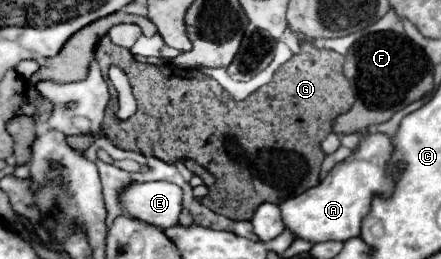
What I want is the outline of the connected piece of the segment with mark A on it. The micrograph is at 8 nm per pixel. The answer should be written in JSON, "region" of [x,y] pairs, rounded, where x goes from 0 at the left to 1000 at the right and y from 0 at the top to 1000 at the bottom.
{"region":[[[866,510],[825,517],[807,579],[780,625],[762,633],[721,718],[667,764],[653,764],[649,780],[635,788],[649,880],[658,880],[676,919],[703,934],[735,934],[735,927],[785,934],[794,919],[816,911],[821,849],[839,819],[844,764],[853,757],[884,764],[921,641],[912,618],[889,625],[893,579],[898,579],[893,548],[880,517]]]}

